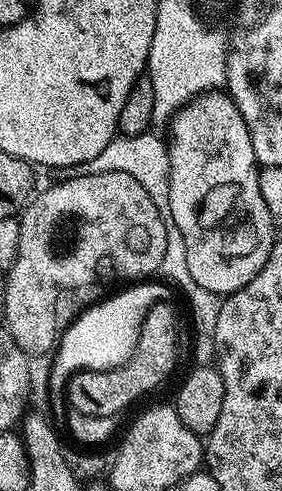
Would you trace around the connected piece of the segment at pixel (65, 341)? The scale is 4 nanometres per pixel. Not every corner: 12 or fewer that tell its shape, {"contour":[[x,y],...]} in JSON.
{"contour":[[135,283],[81,314],[60,336],[49,412],[66,418],[70,376],[132,356],[152,306],[172,288]]}

